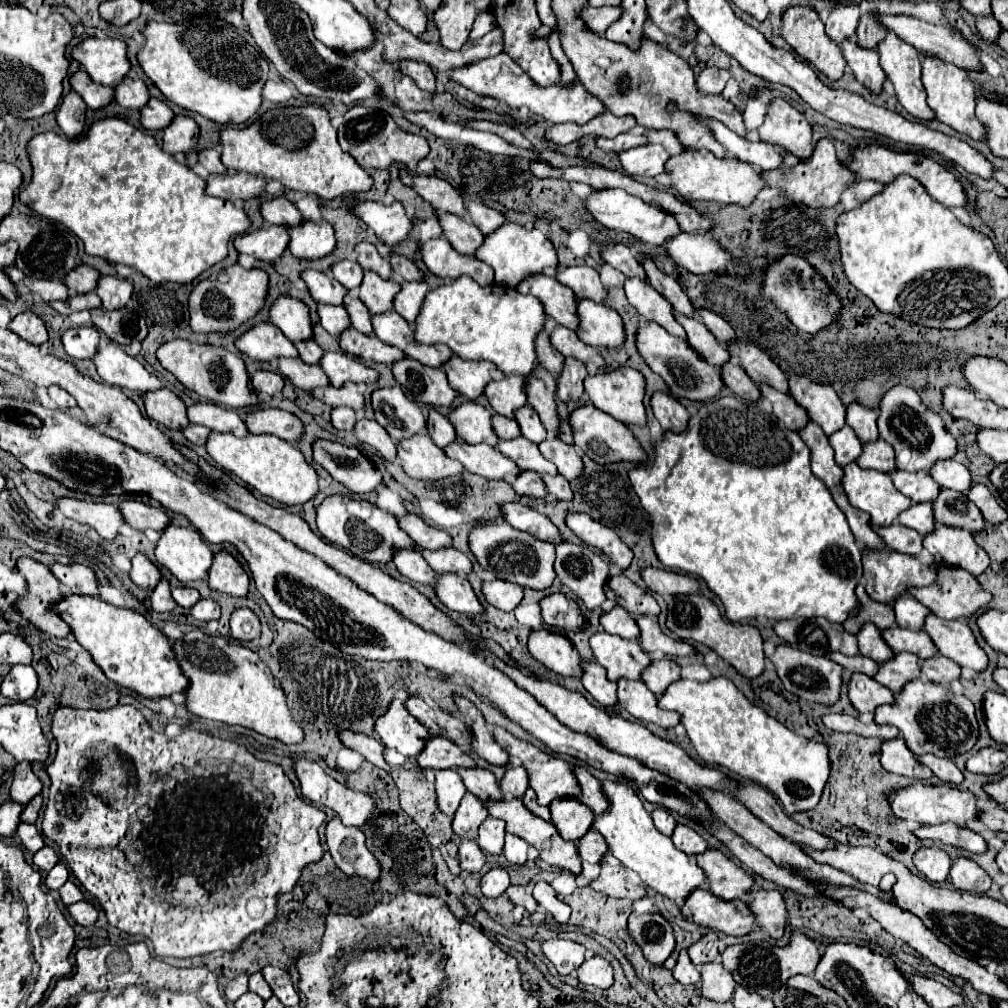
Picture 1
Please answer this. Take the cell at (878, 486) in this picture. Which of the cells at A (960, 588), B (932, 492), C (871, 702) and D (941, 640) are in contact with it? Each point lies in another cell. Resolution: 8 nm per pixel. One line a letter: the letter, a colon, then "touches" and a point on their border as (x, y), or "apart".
A: apart
B: touches (899, 490)
C: apart
D: apart

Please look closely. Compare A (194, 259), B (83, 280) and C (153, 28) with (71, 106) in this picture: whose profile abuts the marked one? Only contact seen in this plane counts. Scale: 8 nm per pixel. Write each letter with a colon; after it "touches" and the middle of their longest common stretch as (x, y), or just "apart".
A: touches (71, 138)
B: apart
C: apart

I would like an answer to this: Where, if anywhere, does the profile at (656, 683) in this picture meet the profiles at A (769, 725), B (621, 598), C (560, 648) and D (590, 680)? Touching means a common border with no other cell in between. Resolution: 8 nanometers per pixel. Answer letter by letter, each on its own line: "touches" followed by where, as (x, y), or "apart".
A: touches (670, 685)
B: apart
C: apart
D: apart

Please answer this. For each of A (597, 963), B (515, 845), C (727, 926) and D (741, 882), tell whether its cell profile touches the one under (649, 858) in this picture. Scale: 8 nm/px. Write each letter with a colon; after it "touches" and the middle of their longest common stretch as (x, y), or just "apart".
A: apart
B: apart
C: touches (693, 889)
D: touches (702, 869)

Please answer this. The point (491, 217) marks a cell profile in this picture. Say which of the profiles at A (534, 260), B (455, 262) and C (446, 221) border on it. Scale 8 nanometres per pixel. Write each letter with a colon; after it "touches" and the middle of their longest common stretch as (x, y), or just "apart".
A: touches (497, 229)
B: apart
C: touches (476, 226)

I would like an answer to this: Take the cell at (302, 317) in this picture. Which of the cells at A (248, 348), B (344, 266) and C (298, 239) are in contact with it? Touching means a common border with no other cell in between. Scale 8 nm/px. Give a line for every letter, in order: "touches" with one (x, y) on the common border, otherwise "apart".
A: touches (281, 331)
B: apart
C: apart

